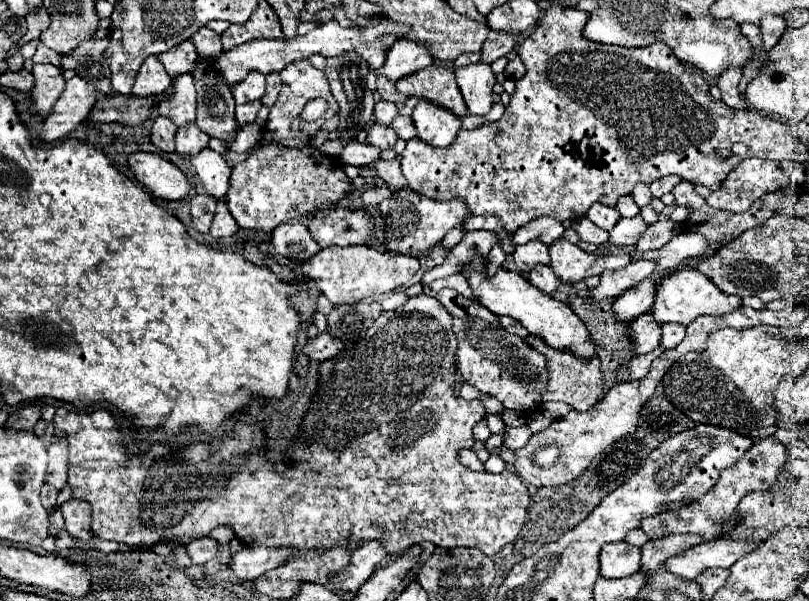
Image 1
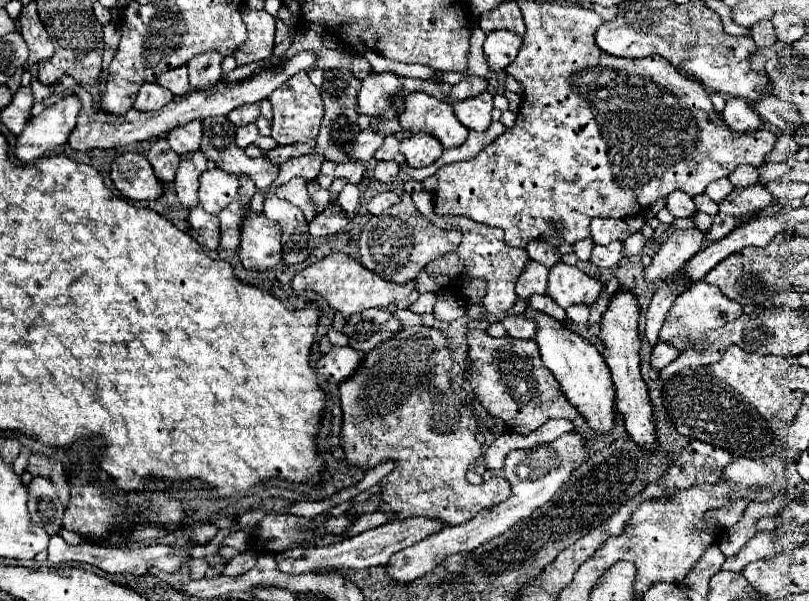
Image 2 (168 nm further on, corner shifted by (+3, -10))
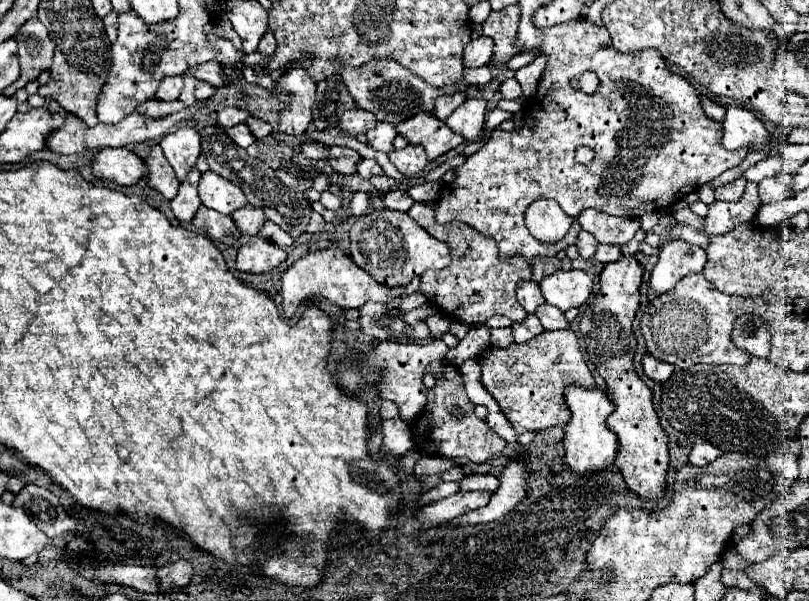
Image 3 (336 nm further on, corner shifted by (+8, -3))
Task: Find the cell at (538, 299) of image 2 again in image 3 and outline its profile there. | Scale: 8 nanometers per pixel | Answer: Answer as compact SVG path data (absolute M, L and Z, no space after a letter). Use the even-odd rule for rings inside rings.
M541 304L535 314L539 316L545 330L567 330L569 328L569 322L567 322L565 314L551 304Z

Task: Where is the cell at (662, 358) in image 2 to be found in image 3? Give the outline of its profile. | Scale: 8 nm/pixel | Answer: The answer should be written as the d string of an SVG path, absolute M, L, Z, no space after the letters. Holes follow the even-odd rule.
M649 352L643 356L643 370L645 370L645 374L647 374L651 380L655 380L655 382L665 382L665 380L671 376L673 368L675 368L673 364L661 362L661 360L653 358Z

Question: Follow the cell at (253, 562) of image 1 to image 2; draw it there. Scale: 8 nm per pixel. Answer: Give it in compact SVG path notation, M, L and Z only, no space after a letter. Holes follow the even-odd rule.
M408 517L408 519L396 519L390 521L386 525L380 525L376 529L368 529L356 537L350 537L346 541L340 541L336 545L328 545L328 547L294 547L294 549L286 549L282 553L276 555L278 561L278 569L290 575L300 575L300 573L314 573L320 571L324 567L340 567L340 569L366 569L372 565L386 565L388 559L426 539L428 535L434 535L442 529L444 521L436 521L436 519L428 519L428 517Z

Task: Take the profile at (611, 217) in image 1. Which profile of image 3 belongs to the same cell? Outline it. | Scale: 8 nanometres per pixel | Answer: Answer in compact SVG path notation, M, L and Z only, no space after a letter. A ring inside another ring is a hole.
M583 210L579 214L577 222L583 230L595 236L601 244L617 244L623 246L629 242L637 230L639 230L639 218L627 218L627 216L609 216L597 210Z

